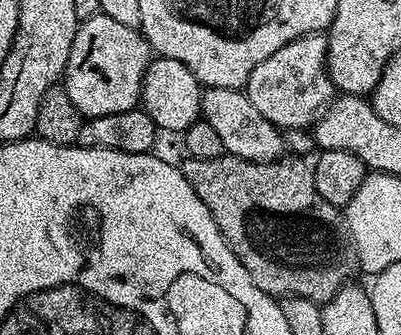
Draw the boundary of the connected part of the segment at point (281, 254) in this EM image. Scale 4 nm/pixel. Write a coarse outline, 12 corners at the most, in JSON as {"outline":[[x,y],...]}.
{"outline":[[302,160],[180,167],[252,282],[332,299],[358,268]]}

